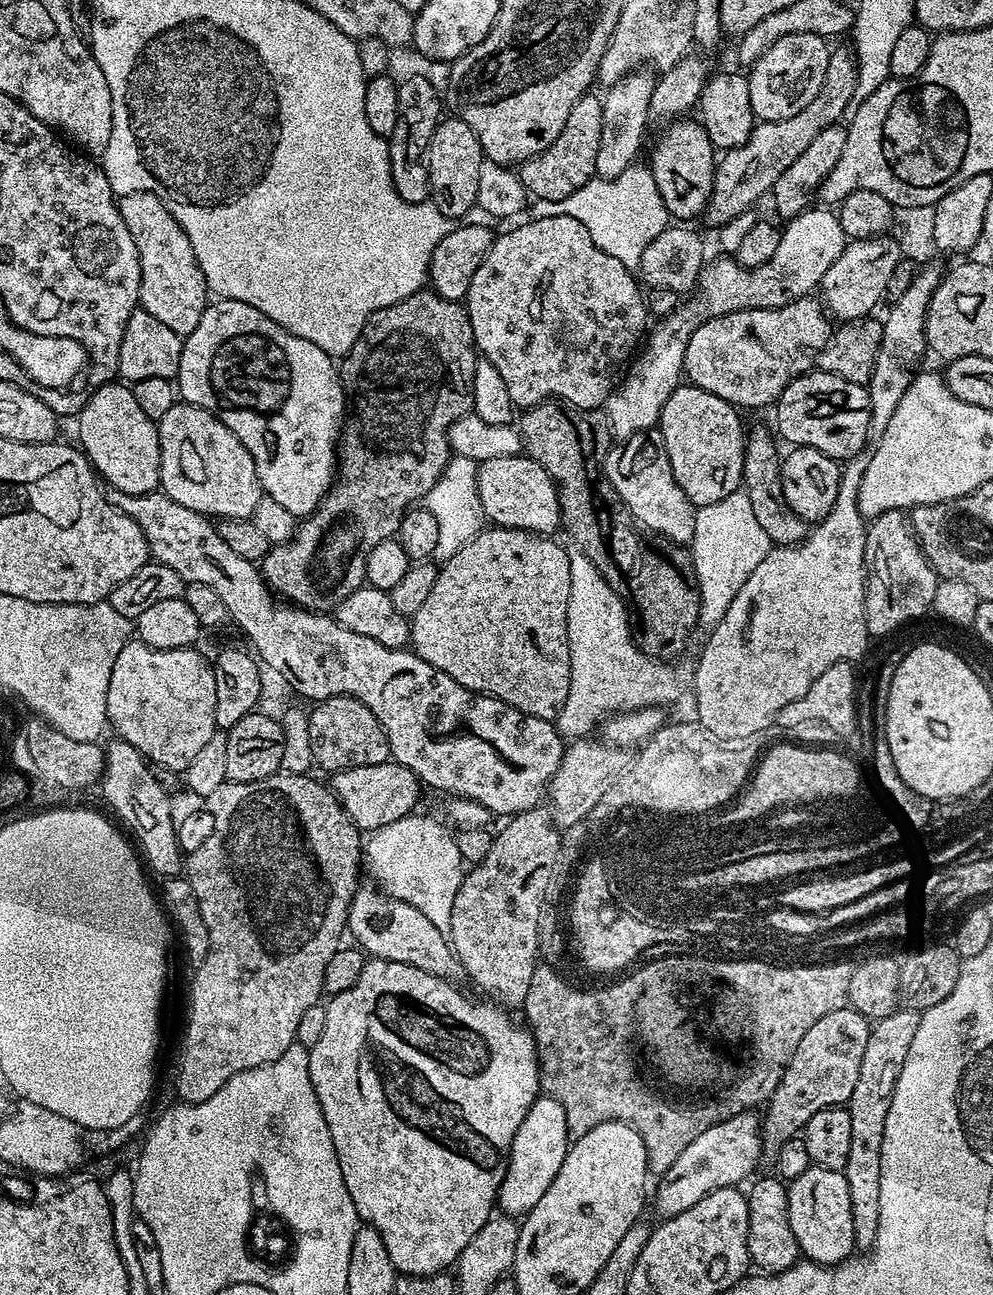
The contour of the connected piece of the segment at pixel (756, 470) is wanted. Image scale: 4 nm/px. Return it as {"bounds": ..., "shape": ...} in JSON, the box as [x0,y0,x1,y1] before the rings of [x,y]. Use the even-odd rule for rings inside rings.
{"bounds":[742,427,810,546],"shape":[[[749,427],[747,429],[744,441],[742,488],[747,492],[750,506],[754,509],[754,518],[758,518],[758,526],[766,530],[766,538],[769,542],[776,546],[799,544],[808,535],[810,528],[802,518],[798,518],[798,514],[794,514],[794,510],[790,510],[782,494],[782,478],[780,477],[782,452],[776,449],[777,441],[774,439],[773,429],[768,428]],[[772,436],[774,441],[772,441]]]}

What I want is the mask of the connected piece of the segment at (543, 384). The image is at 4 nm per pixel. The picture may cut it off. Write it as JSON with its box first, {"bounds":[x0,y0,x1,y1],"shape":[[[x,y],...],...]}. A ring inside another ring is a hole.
{"bounds":[466,215,649,410],"shape":[[[565,215],[548,216],[537,220],[529,219],[525,223],[518,225],[517,228],[510,229],[509,232],[502,233],[501,236],[499,233],[489,246],[488,253],[483,256],[482,266],[478,266],[478,270],[474,270],[474,278],[470,278],[470,290],[466,297],[466,307],[470,318],[470,326],[474,330],[476,351],[483,359],[494,362],[498,374],[502,374],[502,379],[506,381],[506,390],[510,393],[512,403],[517,409],[527,410],[534,407],[535,404],[543,404],[553,398],[560,402],[567,402],[574,408],[603,409],[607,405],[608,395],[612,393],[613,388],[618,383],[618,377],[621,375],[622,369],[633,359],[634,353],[641,341],[645,339],[646,329],[649,327],[648,312],[644,309],[644,296],[640,293],[641,285],[632,270],[594,244],[589,230],[582,226],[582,222],[578,222],[578,218]]]}

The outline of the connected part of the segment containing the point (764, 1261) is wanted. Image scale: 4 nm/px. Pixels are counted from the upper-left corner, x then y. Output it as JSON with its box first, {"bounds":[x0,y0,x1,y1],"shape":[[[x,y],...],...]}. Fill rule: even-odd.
{"bounds":[747,1174,802,1274],"shape":[[[769,1174],[764,1176],[752,1189],[747,1189],[748,1197],[748,1258],[753,1269],[764,1274],[785,1272],[786,1269],[801,1259],[802,1253],[794,1238],[794,1230],[790,1230],[790,1214],[788,1213],[788,1185],[785,1181]]]}

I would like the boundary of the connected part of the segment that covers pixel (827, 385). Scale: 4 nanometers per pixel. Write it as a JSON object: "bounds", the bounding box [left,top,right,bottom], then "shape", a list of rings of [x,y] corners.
{"bounds":[774,370,872,462],"shape":[[[813,370],[794,378],[794,382],[790,382],[790,386],[786,386],[777,398],[774,411],[774,428],[781,441],[784,439],[788,446],[822,450],[822,454],[837,462],[847,462],[853,456],[861,455],[865,451],[864,443],[872,432],[867,387],[846,382],[846,378],[838,378],[829,372]]]}

